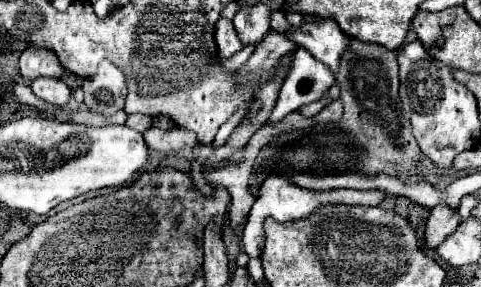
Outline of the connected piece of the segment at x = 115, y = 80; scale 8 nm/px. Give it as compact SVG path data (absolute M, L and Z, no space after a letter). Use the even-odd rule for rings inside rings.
M103 62L99 72L93 78L83 80L81 84L85 92L85 106L91 112L97 112L105 118L123 110L127 96L127 82L123 72L111 62Z

